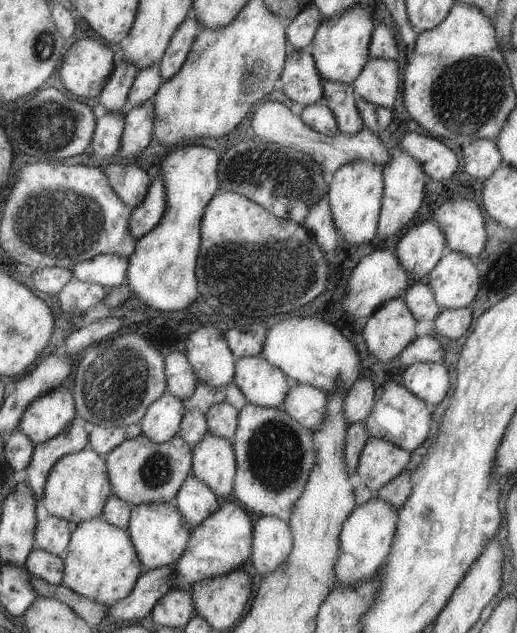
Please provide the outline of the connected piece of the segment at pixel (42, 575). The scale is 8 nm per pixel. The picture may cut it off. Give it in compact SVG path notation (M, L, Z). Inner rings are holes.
M34 547L25 558L25 567L32 577L60 585L63 579L63 559L40 547Z

